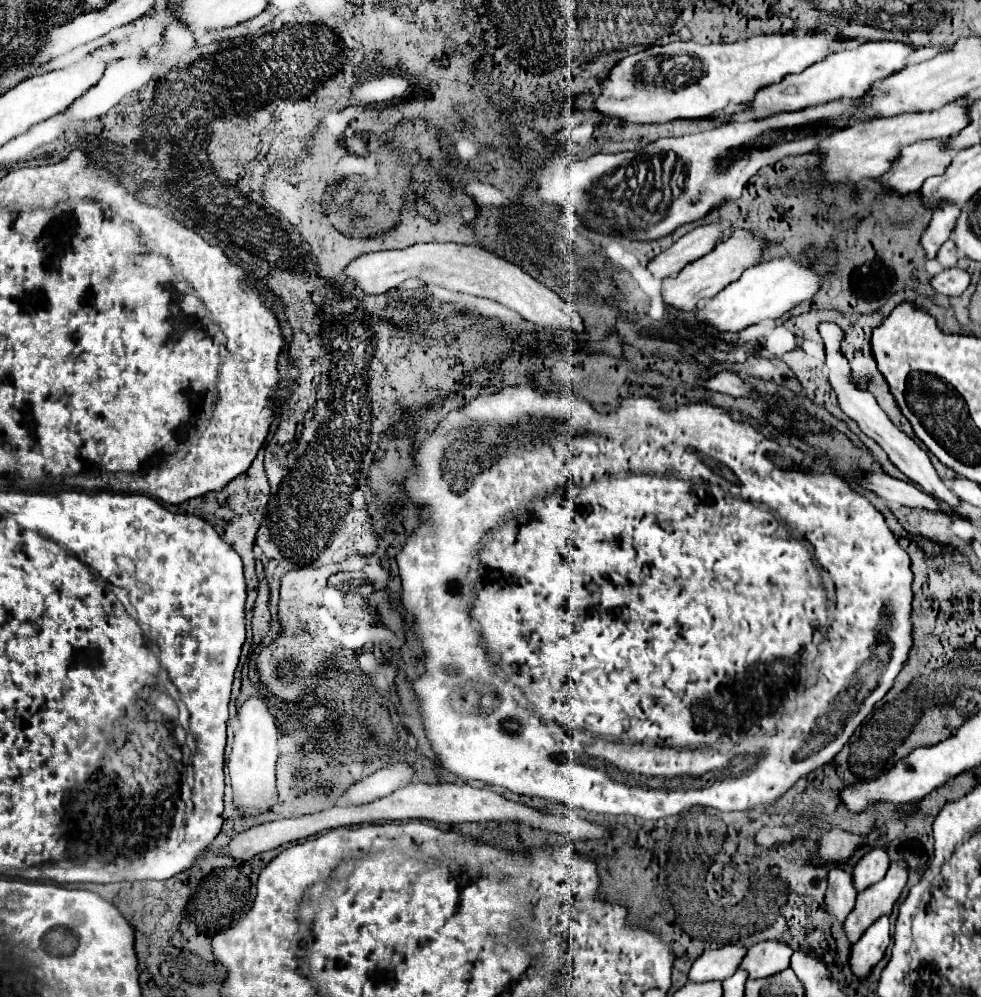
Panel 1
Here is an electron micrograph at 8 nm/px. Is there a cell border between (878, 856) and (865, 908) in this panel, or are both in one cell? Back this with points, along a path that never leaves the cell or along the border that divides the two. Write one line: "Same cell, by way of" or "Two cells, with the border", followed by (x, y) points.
Two cells, with the border (857, 894), (884, 879), (892, 861)

